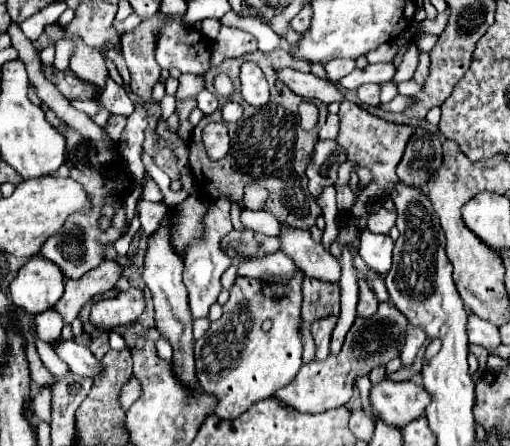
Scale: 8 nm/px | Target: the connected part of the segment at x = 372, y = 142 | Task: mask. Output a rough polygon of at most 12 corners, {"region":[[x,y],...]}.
{"region":[[358,104],[340,106],[336,142],[370,168],[350,216],[366,226],[368,198],[398,184],[396,166],[414,126],[380,120]]}

